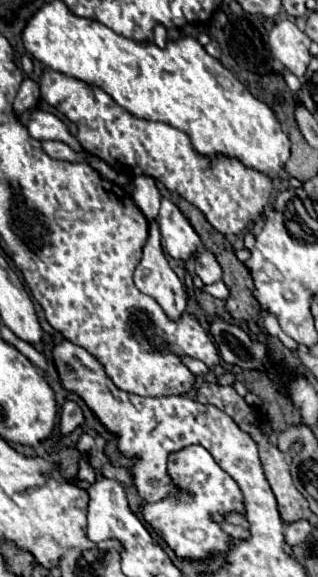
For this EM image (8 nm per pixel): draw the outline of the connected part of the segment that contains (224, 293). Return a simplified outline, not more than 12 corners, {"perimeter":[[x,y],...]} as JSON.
{"perimeter":[[224,281],[204,285],[204,293],[228,299],[230,295]]}

